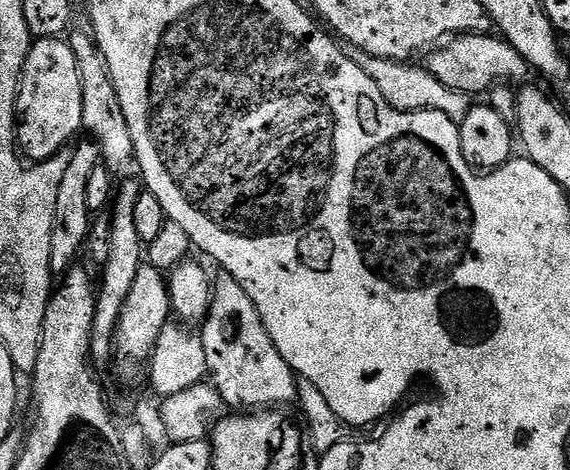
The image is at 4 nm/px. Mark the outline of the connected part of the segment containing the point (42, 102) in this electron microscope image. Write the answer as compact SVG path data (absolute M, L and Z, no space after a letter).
M44 36L35 39L34 45L28 50L28 62L24 62L24 70L22 71L22 81L18 87L18 111L16 113L16 144L20 149L21 155L27 161L37 162L39 160L47 160L52 158L63 148L71 143L70 139L74 135L82 132L82 115L84 114L84 98L80 90L80 69L76 66L76 54L72 54L72 46L65 40L56 36Z

